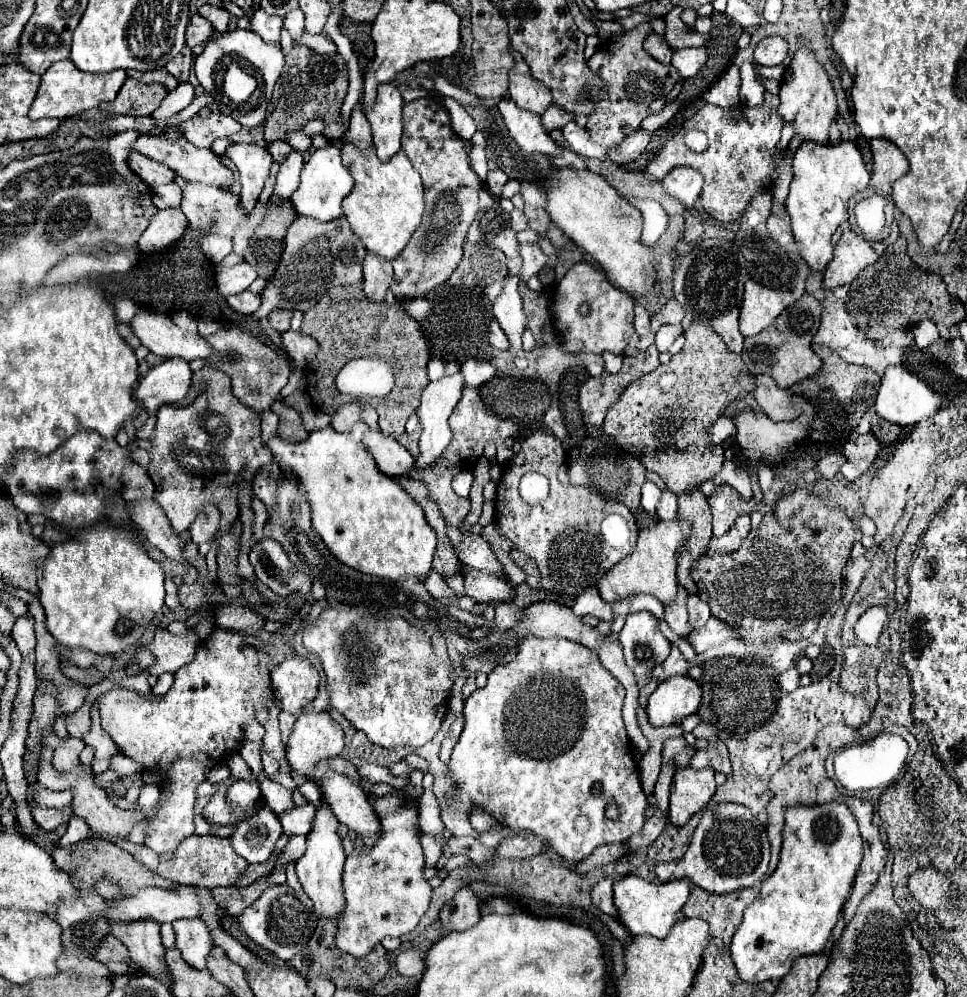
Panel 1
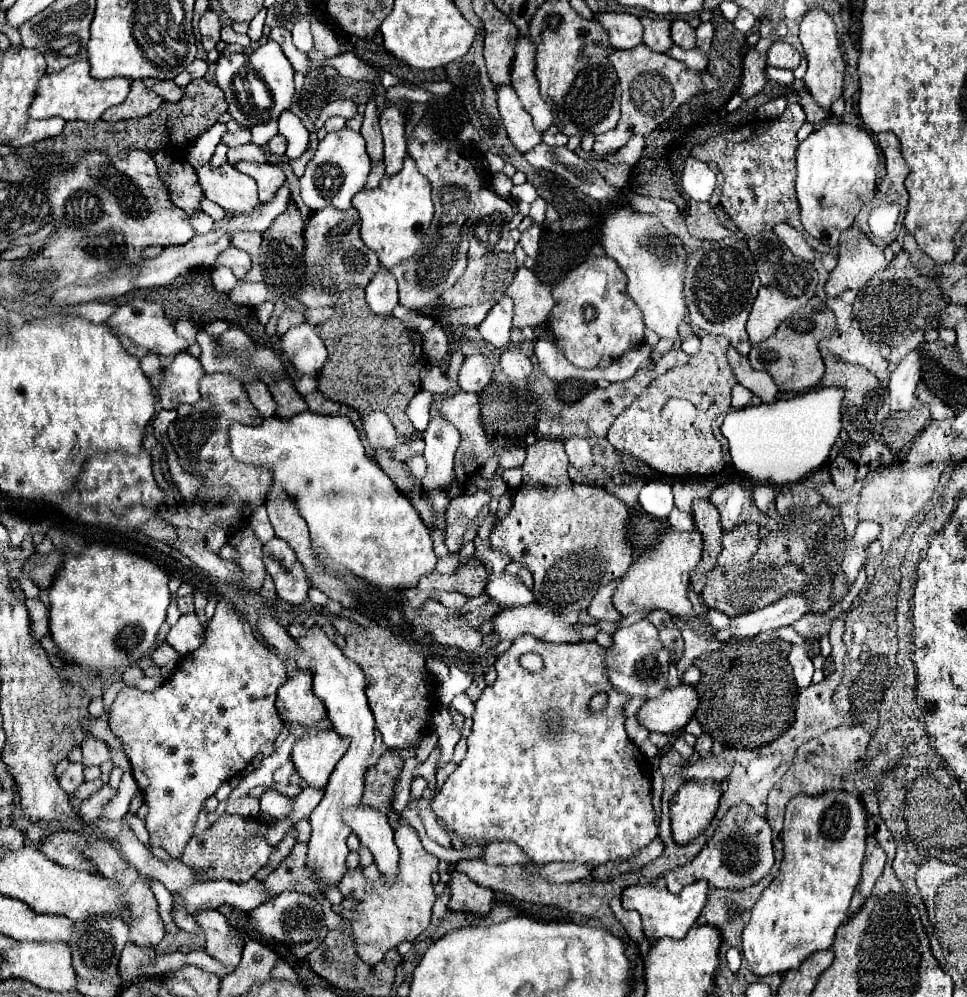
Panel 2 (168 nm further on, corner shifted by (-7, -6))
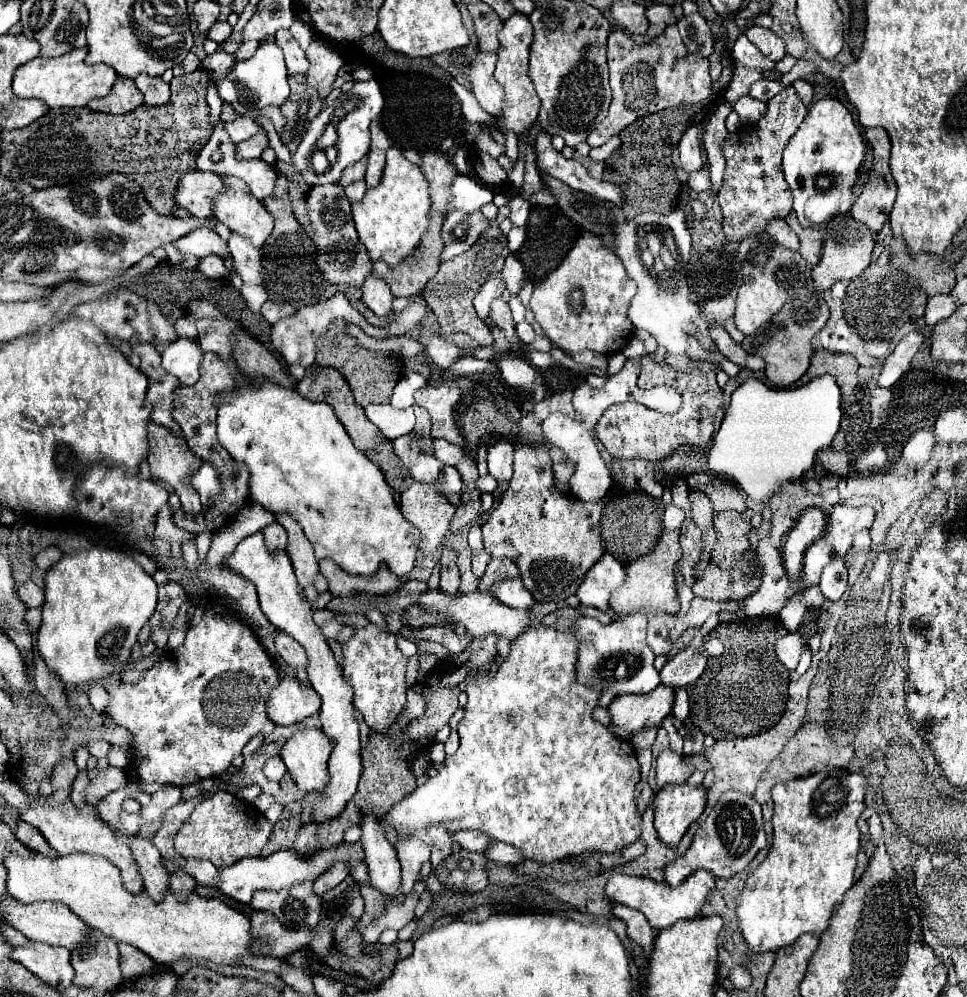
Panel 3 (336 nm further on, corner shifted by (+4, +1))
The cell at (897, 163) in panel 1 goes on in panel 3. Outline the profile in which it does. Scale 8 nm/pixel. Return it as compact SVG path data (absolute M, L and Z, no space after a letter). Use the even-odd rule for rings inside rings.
M867 129L867 139L873 145L873 169L869 173L869 179L855 201L851 215L865 223L871 231L881 231L883 223L889 219L891 207L895 203L897 187L889 171L889 135L885 129Z

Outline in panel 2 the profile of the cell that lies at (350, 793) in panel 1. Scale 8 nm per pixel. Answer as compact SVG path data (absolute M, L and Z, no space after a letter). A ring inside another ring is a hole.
M360 804L356 808L344 808L344 824L348 824L358 840L374 854L380 874L392 878L396 874L400 854L394 844L394 832L388 824L388 816L376 808Z

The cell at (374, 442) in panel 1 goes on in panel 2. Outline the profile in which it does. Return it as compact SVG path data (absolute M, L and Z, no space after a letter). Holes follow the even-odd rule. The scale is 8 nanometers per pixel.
M416 454L416 456L412 456L410 460L406 460L404 462L406 466L408 466L408 470L412 472L412 476L414 478L423 478L426 473L426 461L422 454Z

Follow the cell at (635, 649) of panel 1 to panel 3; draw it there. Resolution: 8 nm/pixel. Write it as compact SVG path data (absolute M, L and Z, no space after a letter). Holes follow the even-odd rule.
M643 613L627 615L625 619L617 619L609 625L599 623L593 617L581 615L571 633L579 641L577 651L577 681L589 687L597 687L599 691L613 691L615 695L623 693L651 693L661 681L659 671L655 669L655 653L645 641L647 617Z

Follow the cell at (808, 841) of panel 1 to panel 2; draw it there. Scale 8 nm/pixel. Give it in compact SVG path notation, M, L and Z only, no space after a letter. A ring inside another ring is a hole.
M826 792L820 796L796 796L786 806L784 830L784 860L778 876L762 892L752 908L752 918L742 932L742 956L756 976L786 974L814 952L830 950L834 934L842 924L850 898L860 882L860 868L866 850L866 810L856 794Z

